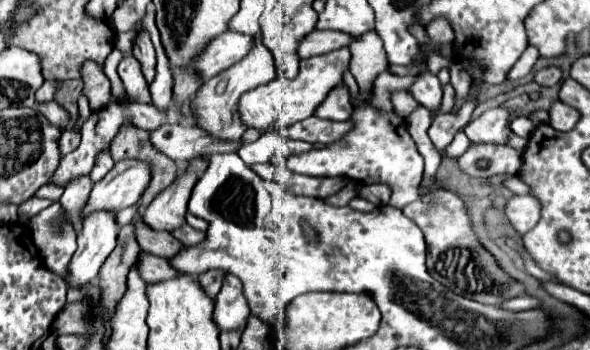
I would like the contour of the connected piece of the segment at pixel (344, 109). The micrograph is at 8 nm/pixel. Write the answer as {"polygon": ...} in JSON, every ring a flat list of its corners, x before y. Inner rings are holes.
{"polygon":[[346,84,330,90,328,98,314,112,314,116,336,120,336,122,348,120,350,114,352,114,352,104,350,104,350,92]]}

